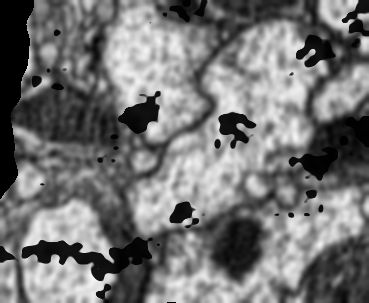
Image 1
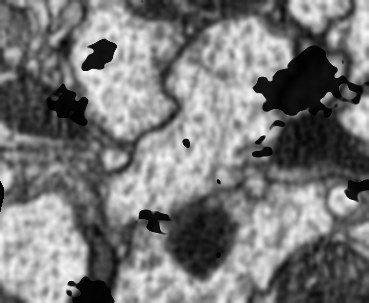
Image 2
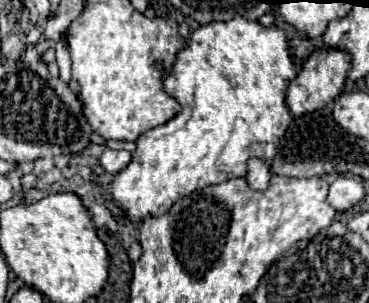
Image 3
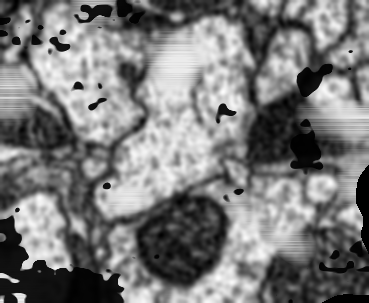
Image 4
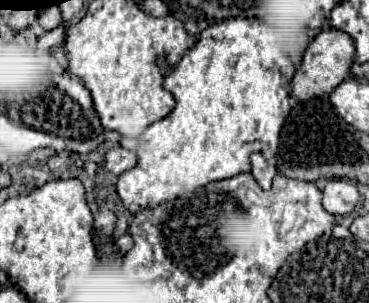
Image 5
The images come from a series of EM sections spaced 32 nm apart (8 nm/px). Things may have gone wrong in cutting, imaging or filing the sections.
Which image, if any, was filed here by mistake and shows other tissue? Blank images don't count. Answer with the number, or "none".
none

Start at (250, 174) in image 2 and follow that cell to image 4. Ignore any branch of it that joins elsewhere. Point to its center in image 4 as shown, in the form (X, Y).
(237, 171)

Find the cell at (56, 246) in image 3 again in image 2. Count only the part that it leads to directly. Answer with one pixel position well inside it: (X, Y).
(42, 258)

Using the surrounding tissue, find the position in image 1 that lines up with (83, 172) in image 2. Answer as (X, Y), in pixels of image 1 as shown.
(112, 176)

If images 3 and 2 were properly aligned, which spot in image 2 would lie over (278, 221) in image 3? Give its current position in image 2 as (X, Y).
(283, 227)

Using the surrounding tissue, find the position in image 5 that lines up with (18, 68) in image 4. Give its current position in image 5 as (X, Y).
(55, 52)

